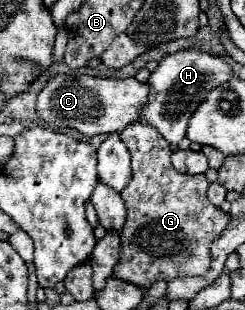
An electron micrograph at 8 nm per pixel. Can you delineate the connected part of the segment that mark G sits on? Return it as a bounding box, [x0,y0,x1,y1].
[115,123,229,289]

